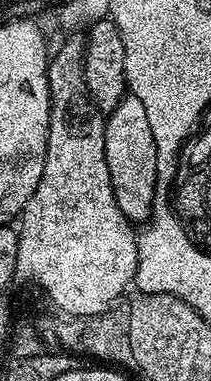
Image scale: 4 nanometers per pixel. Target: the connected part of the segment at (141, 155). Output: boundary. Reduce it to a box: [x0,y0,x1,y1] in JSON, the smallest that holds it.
[105,93,159,225]

